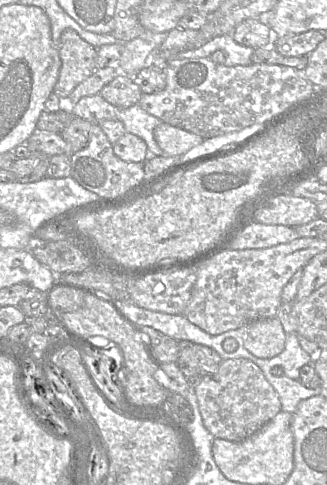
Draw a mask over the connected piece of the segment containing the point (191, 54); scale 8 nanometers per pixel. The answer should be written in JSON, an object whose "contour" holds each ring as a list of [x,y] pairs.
{"contour":[[[223,34],[214,37],[200,47],[181,51],[171,59],[208,58],[216,50],[225,52],[225,66],[247,66],[252,63],[251,56],[255,49],[237,43],[229,34]]]}

